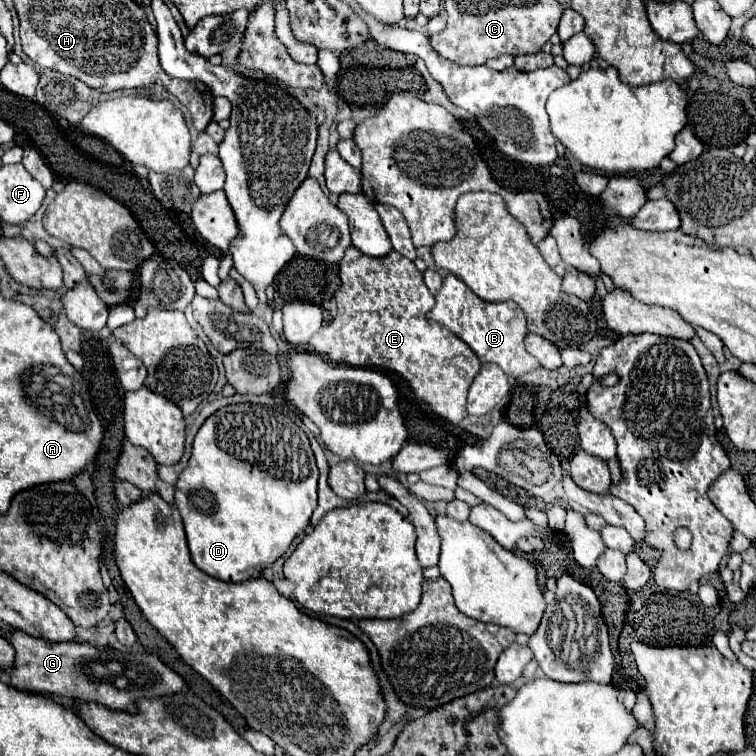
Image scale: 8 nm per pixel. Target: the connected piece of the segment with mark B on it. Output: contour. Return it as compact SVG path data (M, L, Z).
M451 273L443 279L443 285L435 295L435 305L429 311L429 319L445 325L451 333L463 339L475 351L481 363L497 363L511 379L517 379L539 367L539 361L535 361L535 357L531 357L523 345L523 339L527 335L523 309L519 309L519 305L515 305L513 301L487 303Z

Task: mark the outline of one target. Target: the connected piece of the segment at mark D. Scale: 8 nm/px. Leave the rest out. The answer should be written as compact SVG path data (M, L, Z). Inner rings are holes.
M237 403L237 405L227 405L227 409L219 409L219 413L213 413L203 427L199 429L199 433L195 435L193 441L193 455L189 459L189 465L181 471L177 483L175 483L175 503L177 509L183 517L185 523L185 533L187 533L187 543L189 543L189 551L193 557L193 563L205 571L211 577L217 577L221 581L239 583L251 579L251 569L249 567L259 567L259 565L273 565L293 543L293 539L309 525L311 513L317 507L317 479L319 479L319 469L315 463L315 455L311 451L309 439L305 435L305 431L295 425L289 417L285 417L283 413L265 407L265 405L253 405L253 403Z

